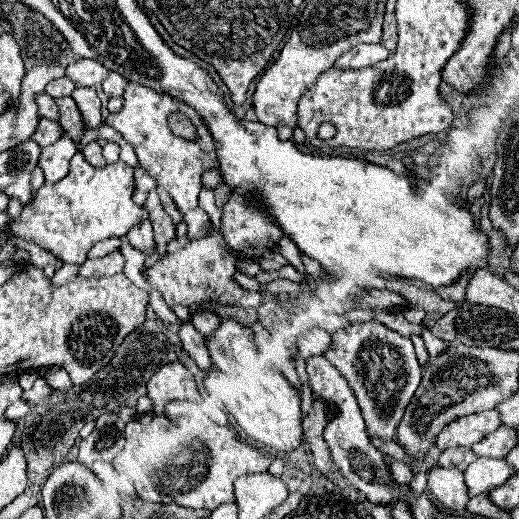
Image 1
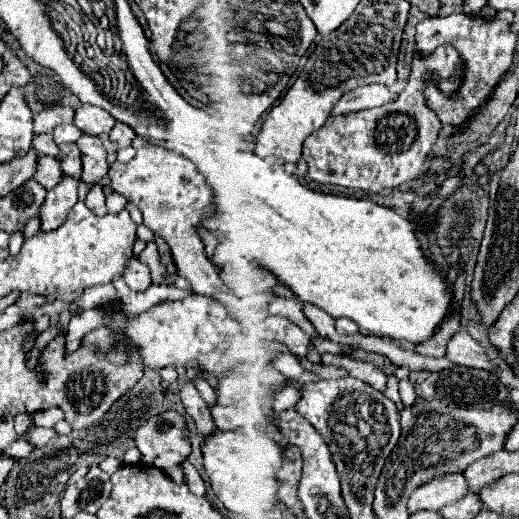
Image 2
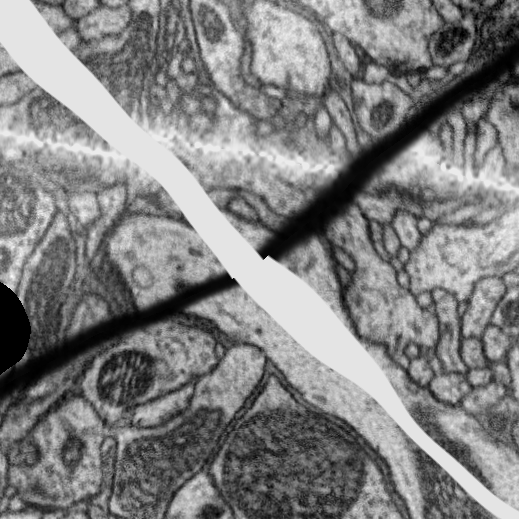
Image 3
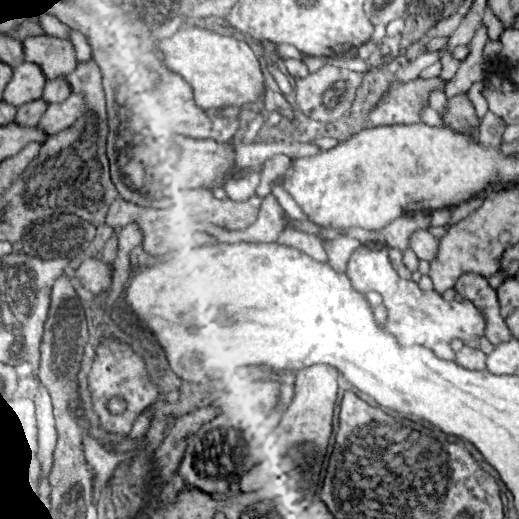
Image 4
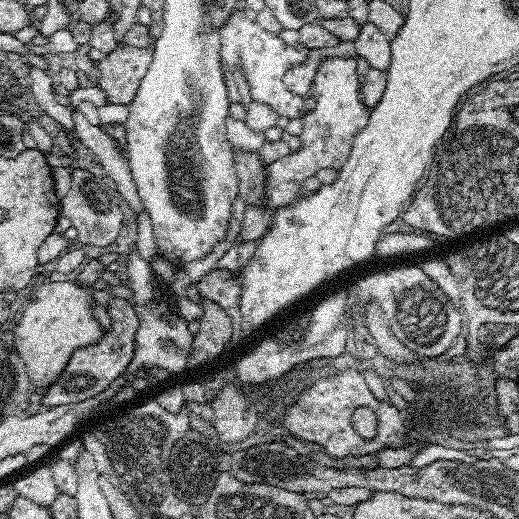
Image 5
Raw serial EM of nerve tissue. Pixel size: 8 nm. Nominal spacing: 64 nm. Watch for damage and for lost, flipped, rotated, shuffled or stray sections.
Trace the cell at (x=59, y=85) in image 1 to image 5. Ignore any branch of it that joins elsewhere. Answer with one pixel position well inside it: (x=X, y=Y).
(x=357, y=8)

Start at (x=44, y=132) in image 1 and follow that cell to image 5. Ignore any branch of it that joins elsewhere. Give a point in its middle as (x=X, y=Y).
(x=329, y=8)

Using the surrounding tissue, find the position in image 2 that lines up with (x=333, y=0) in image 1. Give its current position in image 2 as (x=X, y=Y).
(x=344, y=43)

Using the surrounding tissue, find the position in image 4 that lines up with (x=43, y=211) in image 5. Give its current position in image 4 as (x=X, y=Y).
(x=319, y=41)

